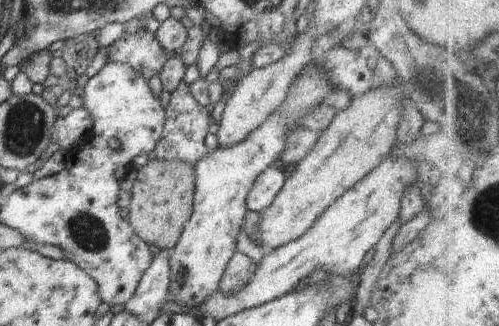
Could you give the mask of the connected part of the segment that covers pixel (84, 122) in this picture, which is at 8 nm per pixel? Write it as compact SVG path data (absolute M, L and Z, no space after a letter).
M80 106L72 109L67 116L55 120L53 128L51 143L60 146L60 149L69 149L92 130L92 118L88 110Z

